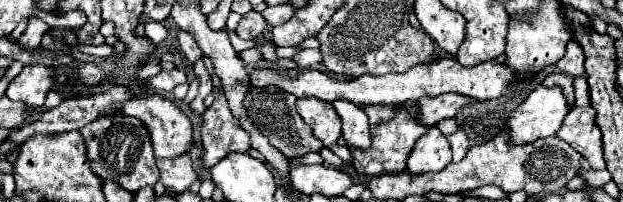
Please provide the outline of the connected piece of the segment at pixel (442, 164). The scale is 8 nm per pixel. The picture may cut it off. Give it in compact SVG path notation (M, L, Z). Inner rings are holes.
M432 126L428 134L424 134L410 152L408 170L414 174L440 172L450 164L450 160L452 160L452 150L446 136L436 126Z

